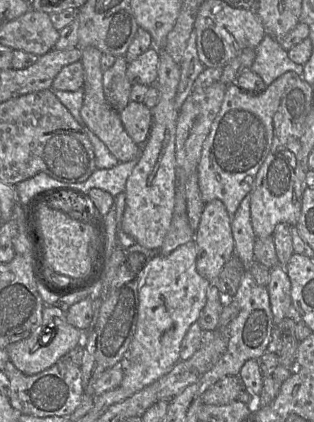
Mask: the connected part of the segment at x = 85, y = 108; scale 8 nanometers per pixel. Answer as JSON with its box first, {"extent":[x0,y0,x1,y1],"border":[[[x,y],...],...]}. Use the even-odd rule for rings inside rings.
{"extent":[80,47,141,162],"border":[[[94,47],[82,49],[81,62],[84,68],[85,81],[83,84],[84,100],[80,115],[86,126],[108,148],[119,162],[128,162],[138,157],[141,147],[136,144],[123,127],[119,113],[108,103],[103,90],[103,70],[100,60],[102,53]]]}

